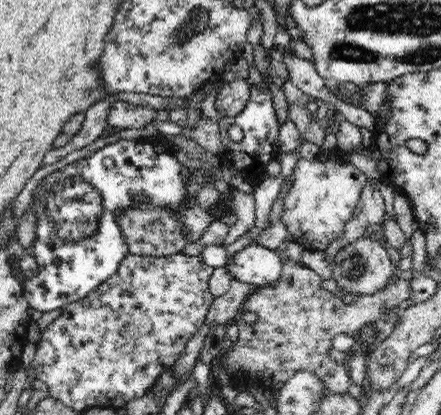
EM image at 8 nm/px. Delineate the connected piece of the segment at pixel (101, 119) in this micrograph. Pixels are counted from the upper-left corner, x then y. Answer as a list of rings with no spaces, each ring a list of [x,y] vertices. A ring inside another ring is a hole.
[[[104,97],[96,101],[86,112],[82,119],[81,128],[71,136],[71,140],[63,148],[53,148],[44,156],[42,167],[47,164],[56,164],[68,154],[93,144],[104,132],[108,125],[108,110],[114,104],[116,97]]]

